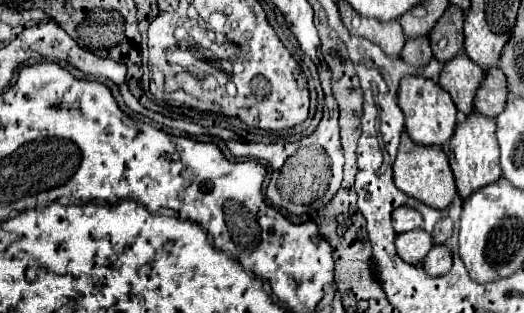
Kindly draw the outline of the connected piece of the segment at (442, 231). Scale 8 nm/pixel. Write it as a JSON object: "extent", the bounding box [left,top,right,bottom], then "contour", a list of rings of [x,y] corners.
{"extent":[432,216,452,244],"contour":[[[444,216],[442,220],[436,222],[434,226],[434,232],[432,232],[432,238],[434,238],[434,244],[446,244],[446,240],[452,236],[452,220],[448,216]]]}

